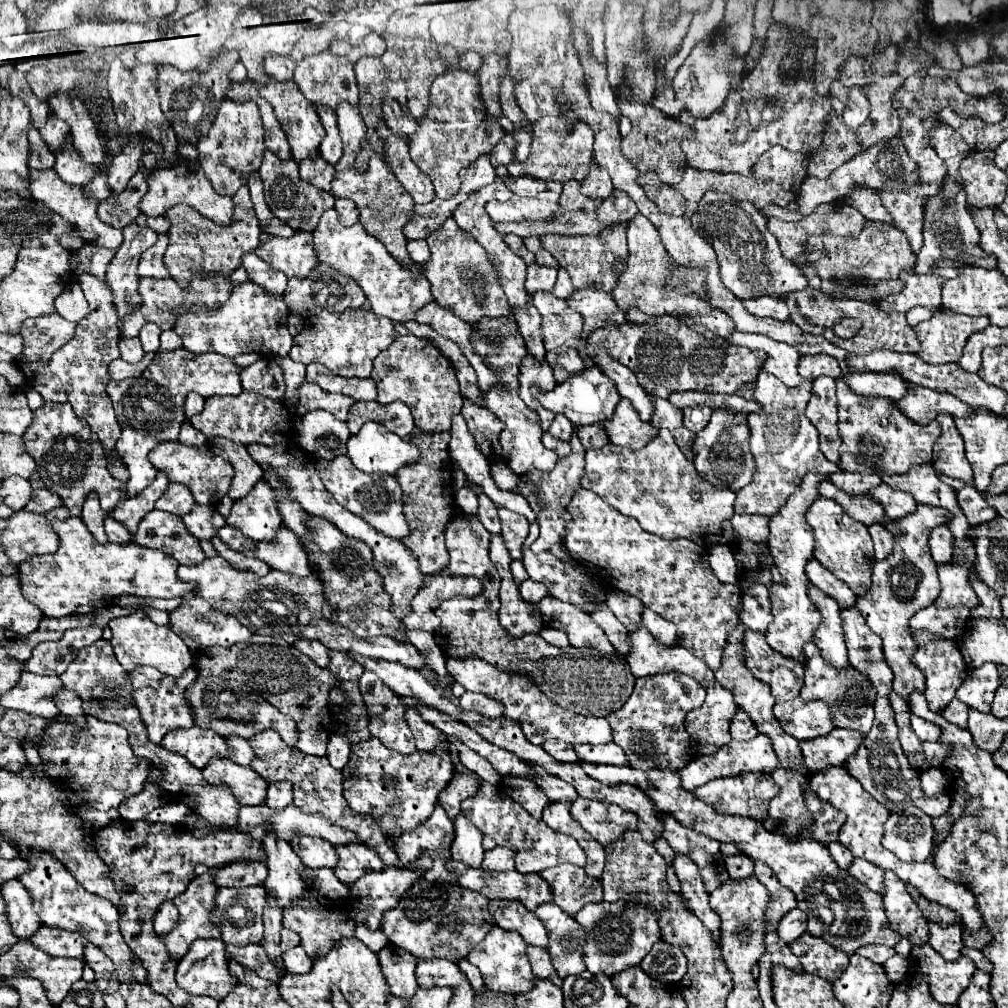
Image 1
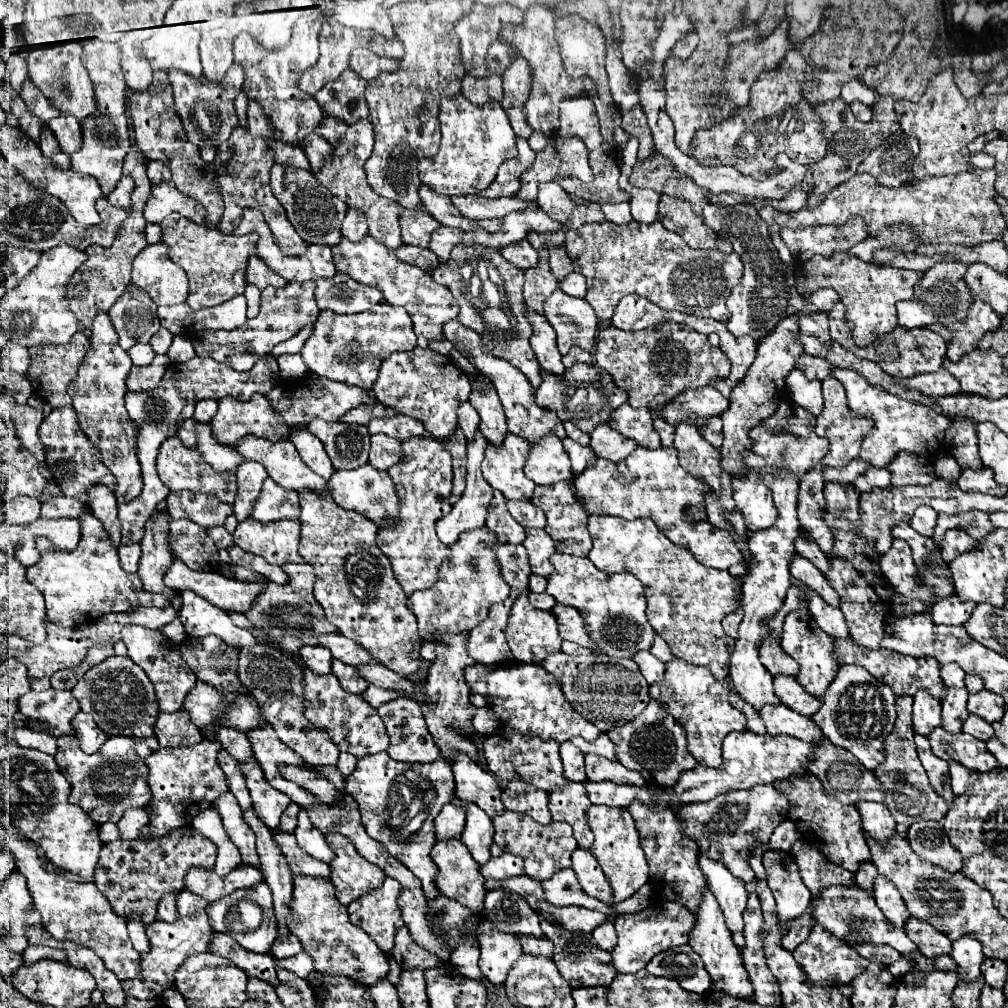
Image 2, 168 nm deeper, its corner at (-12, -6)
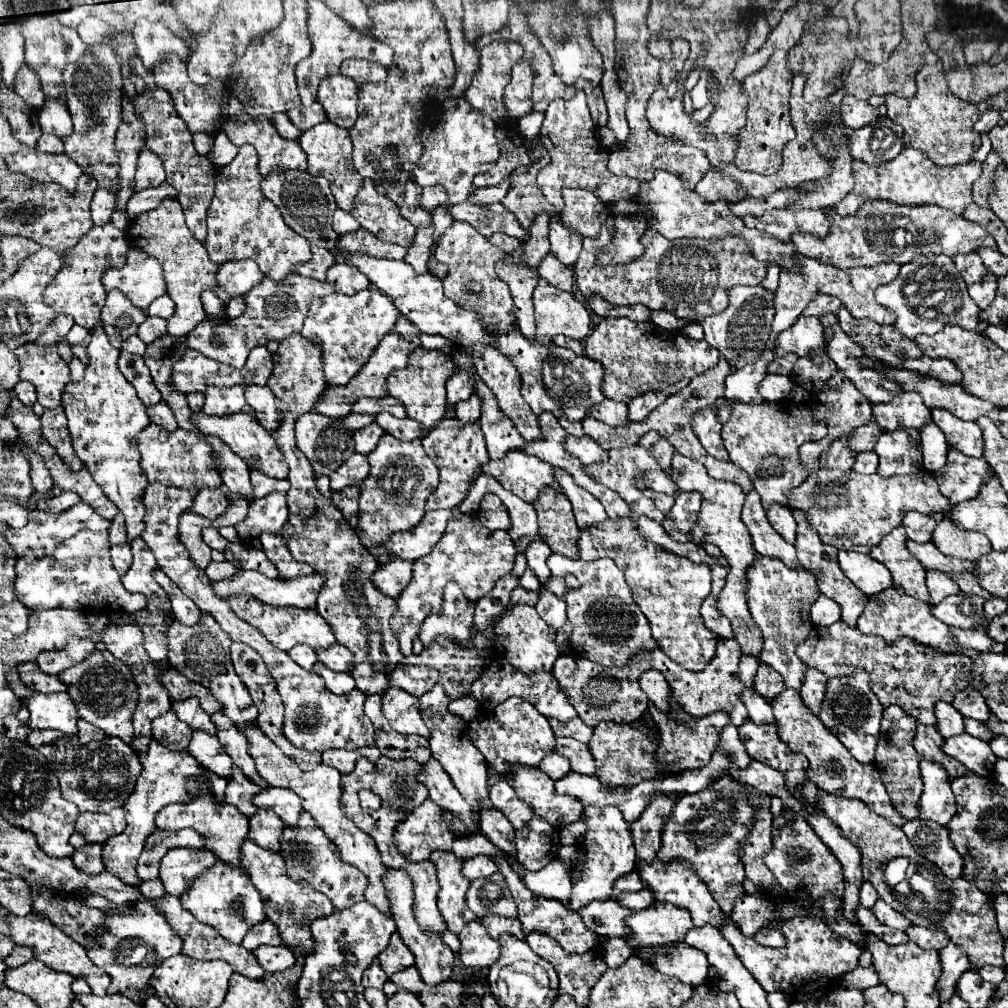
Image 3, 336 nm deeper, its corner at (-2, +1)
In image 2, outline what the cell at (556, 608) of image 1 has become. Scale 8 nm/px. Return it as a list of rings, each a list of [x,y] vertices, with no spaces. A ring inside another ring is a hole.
[[[556,604],[552,608],[552,614],[558,622],[558,632],[560,632],[560,638],[562,640],[570,640],[570,642],[576,642],[592,652],[598,652],[598,644],[590,638],[588,630],[586,630],[586,624],[584,624],[584,618],[582,614],[572,608],[572,606],[564,606],[564,604]]]

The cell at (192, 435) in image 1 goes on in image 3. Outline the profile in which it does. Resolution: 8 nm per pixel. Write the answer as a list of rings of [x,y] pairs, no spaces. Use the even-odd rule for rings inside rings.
[[[160,401],[160,403],[154,405],[154,407],[148,407],[148,409],[146,409],[146,415],[150,417],[152,423],[164,427],[166,431],[178,429],[178,423],[174,421],[174,415],[170,413],[170,407],[168,407],[164,401]]]

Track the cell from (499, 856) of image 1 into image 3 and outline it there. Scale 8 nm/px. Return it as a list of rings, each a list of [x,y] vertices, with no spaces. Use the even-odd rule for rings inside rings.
[[[478,855],[478,857],[472,857],[472,859],[466,859],[464,861],[464,867],[462,867],[462,875],[470,881],[478,879],[478,877],[490,877],[492,873],[496,873],[498,869],[494,867],[494,861],[490,857],[484,857],[484,855]]]

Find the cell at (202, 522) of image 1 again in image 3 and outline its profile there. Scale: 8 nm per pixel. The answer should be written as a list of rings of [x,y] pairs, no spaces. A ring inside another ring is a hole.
[[[214,527],[204,529],[204,531],[202,531],[202,535],[204,535],[204,543],[206,543],[210,549],[224,551],[224,549],[226,549],[226,545],[228,545],[228,541],[226,541],[226,539],[218,533],[218,529],[214,529]]]

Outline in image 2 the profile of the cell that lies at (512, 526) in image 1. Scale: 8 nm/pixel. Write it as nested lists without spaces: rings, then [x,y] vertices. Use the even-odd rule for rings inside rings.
[[[542,528],[526,530],[524,548],[528,550],[532,572],[540,574],[540,576],[550,576],[552,574],[550,556],[554,554],[554,544],[552,544],[552,538],[548,536],[548,532]]]

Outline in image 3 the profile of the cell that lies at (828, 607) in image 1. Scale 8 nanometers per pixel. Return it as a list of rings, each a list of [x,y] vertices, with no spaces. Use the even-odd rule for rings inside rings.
[[[756,491],[746,495],[740,519],[744,521],[744,525],[752,537],[752,545],[754,545],[756,553],[768,555],[768,557],[778,557],[790,567],[798,565],[794,545],[786,543],[778,533],[774,533],[774,529],[770,527],[770,523],[766,519],[766,511],[760,505],[760,497]]]

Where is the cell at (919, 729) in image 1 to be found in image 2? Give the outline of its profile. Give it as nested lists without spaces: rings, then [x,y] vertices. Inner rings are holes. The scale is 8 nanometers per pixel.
[[[942,726],[934,728],[928,736],[932,752],[942,760],[956,760],[962,762],[968,768],[976,768],[980,772],[986,772],[988,768],[996,768],[996,758],[988,752],[986,744],[982,740],[976,740],[970,734],[950,734]]]

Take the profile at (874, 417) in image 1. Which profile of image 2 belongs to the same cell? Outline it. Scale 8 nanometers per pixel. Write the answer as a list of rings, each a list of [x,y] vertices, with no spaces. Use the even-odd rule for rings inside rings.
[[[834,368],[832,376],[844,384],[850,410],[856,416],[866,416],[874,420],[874,428],[864,436],[862,452],[860,452],[860,460],[864,460],[868,466],[886,468],[898,456],[898,452],[928,456],[930,452],[934,452],[934,448],[938,454],[938,450],[944,446],[946,430],[952,426],[952,420],[948,420],[946,416],[938,414],[926,404],[908,402],[884,392],[882,388],[872,388],[868,380],[864,380],[858,372],[852,372],[848,368]]]

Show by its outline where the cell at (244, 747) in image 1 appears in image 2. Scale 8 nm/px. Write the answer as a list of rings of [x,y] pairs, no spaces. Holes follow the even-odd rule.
[[[208,728],[208,732],[202,732],[206,738],[216,738],[224,746],[224,750],[236,758],[238,762],[252,758],[252,746],[246,734],[236,732],[234,728]]]

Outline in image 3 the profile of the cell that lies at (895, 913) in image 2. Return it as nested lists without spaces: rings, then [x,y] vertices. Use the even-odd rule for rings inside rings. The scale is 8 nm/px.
[[[882,899],[874,905],[874,915],[878,917],[880,923],[884,923],[884,925],[888,925],[888,927],[892,927],[892,929],[906,931],[906,929],[912,925],[904,915],[900,915],[898,911],[894,911],[894,909],[892,909],[890,905],[886,905]]]

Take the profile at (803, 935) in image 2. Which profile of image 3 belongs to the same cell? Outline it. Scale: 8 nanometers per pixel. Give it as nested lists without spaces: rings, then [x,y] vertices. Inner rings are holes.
[[[762,927],[752,939],[758,945],[762,945],[762,947],[782,947],[784,945],[782,931],[778,931],[778,929],[766,929],[766,927]]]

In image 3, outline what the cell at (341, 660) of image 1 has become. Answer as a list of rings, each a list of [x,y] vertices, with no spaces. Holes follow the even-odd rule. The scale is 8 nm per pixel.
[[[316,663],[312,669],[316,675],[320,675],[326,683],[326,689],[330,689],[336,695],[346,695],[354,689],[354,679],[350,673],[334,673],[330,669],[326,669],[322,663]]]

